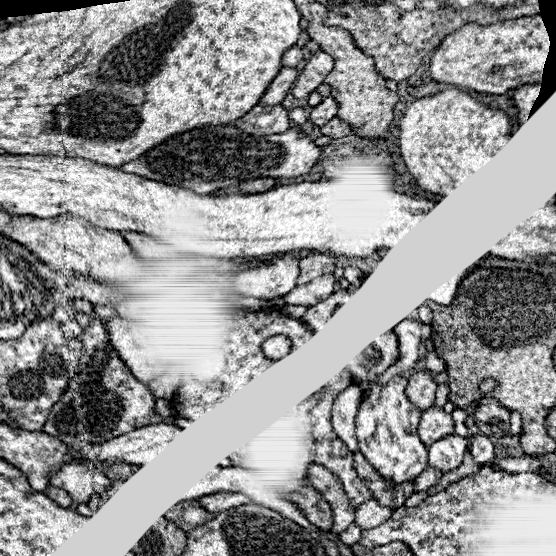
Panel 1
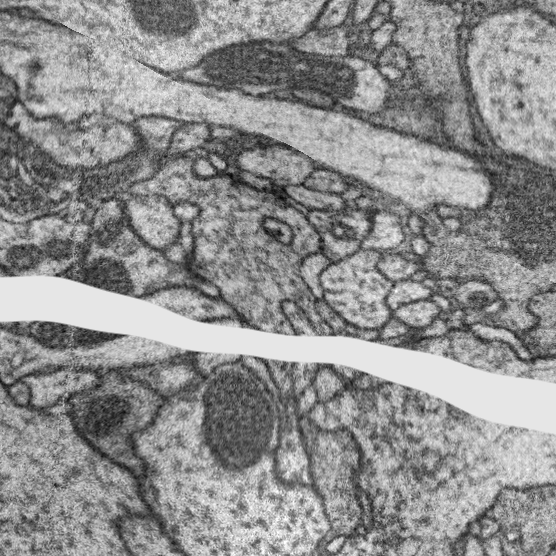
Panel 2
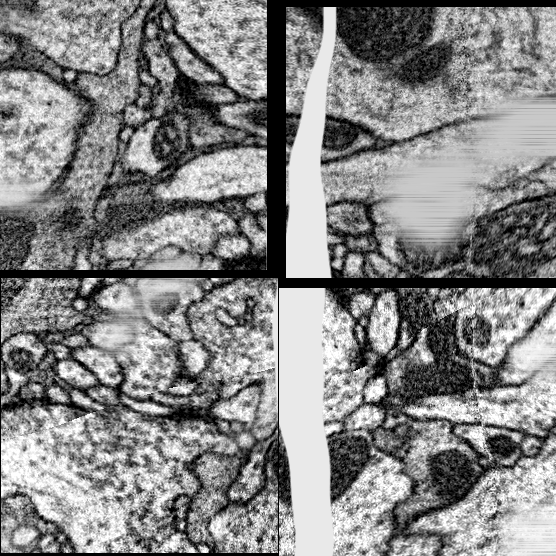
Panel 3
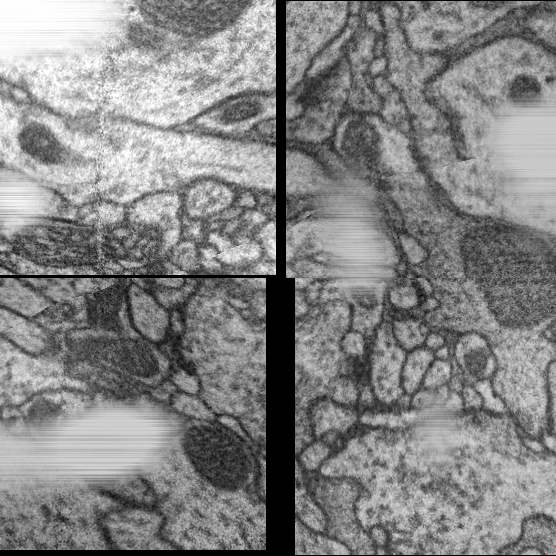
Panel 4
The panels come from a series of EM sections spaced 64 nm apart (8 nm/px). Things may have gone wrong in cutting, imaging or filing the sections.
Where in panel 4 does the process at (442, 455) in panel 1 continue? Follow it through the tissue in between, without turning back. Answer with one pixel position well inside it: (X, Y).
(440, 373)

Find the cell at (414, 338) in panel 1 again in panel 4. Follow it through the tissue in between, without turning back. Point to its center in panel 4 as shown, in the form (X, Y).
(402, 297)

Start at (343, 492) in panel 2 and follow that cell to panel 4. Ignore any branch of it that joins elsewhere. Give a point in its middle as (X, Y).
(336, 500)

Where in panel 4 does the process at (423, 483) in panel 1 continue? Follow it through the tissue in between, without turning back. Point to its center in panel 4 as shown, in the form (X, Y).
(419, 400)

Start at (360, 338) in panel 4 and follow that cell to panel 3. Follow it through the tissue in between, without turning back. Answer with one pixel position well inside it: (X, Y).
(197, 355)

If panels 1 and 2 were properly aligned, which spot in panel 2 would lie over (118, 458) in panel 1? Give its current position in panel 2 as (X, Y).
(112, 357)

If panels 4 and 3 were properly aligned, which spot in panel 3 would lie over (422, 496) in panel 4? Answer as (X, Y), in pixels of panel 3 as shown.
(135, 469)

